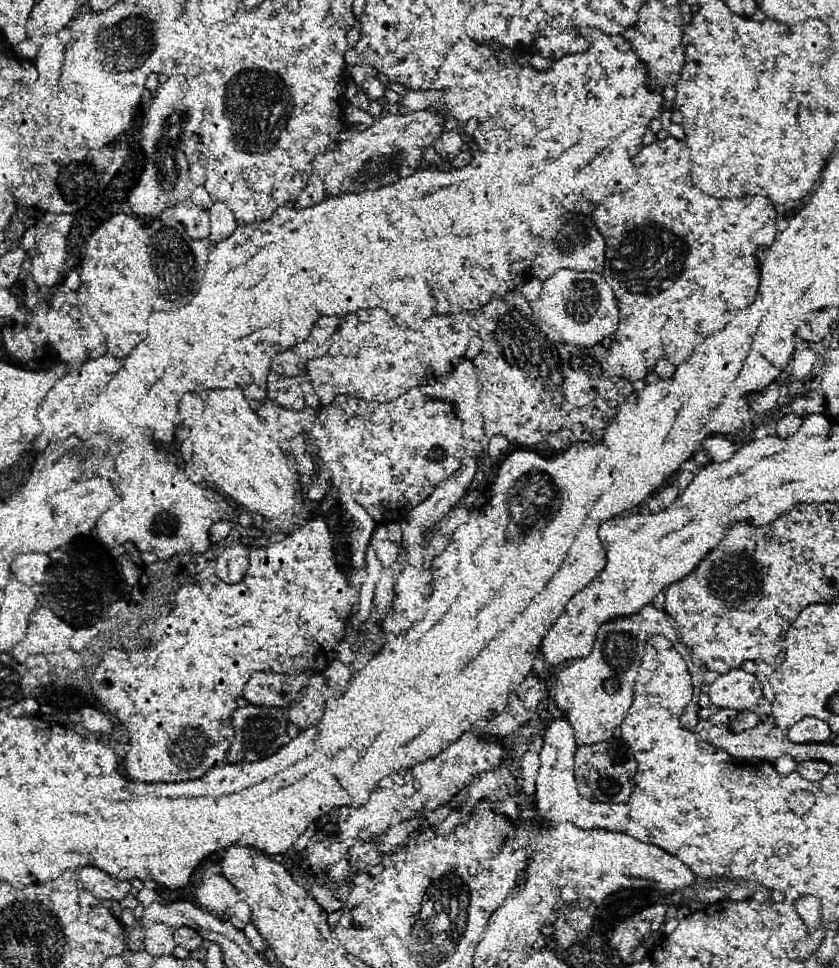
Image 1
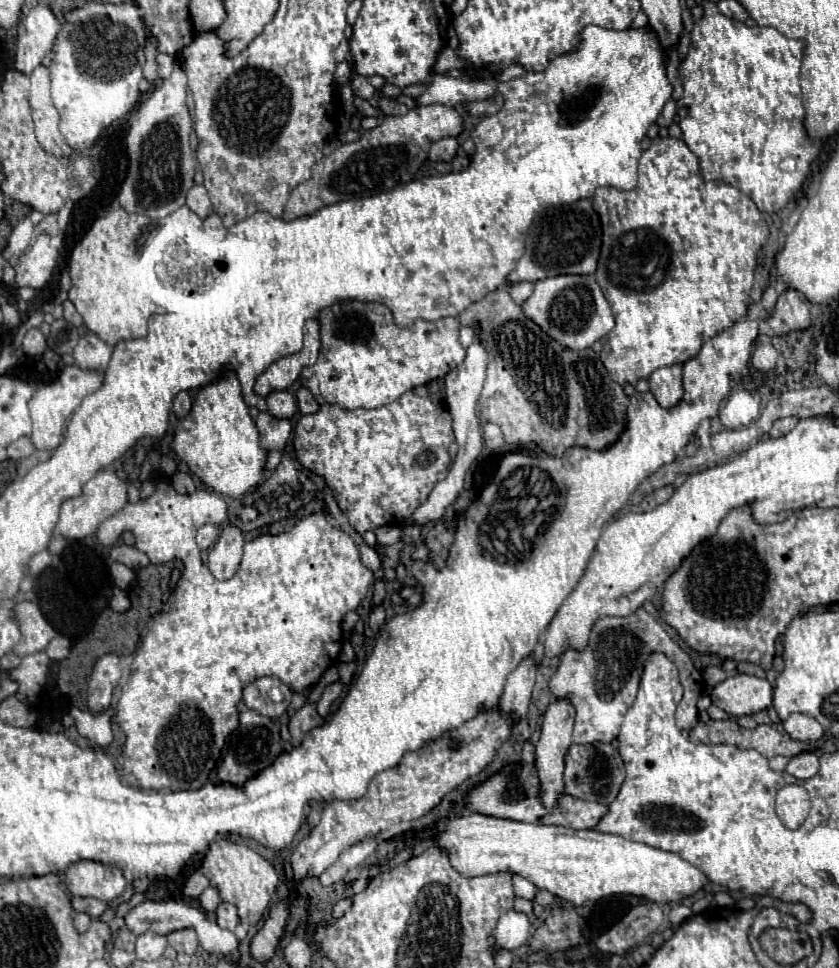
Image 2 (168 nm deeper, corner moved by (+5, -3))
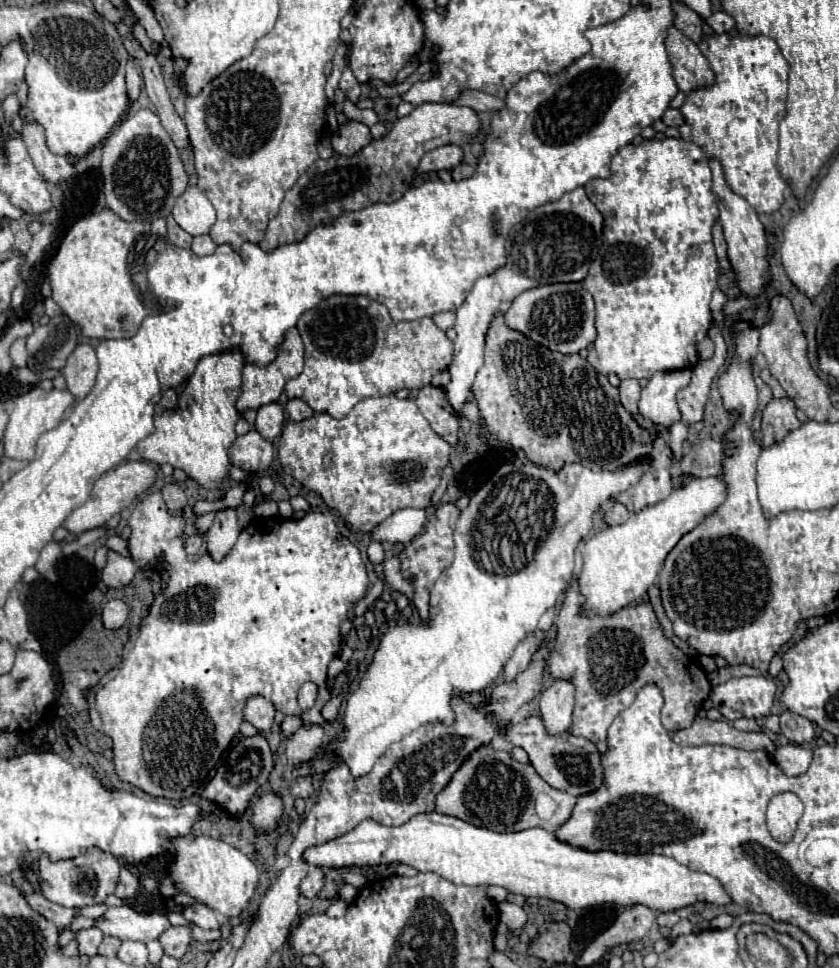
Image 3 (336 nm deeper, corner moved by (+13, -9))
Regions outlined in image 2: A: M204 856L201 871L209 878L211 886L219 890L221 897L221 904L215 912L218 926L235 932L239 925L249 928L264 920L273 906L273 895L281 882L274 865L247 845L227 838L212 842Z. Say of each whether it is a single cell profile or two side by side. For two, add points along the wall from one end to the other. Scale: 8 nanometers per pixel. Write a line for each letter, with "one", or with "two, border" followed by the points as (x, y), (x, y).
A: two, border (221, 901), (228, 901), (235, 906), (241, 924)

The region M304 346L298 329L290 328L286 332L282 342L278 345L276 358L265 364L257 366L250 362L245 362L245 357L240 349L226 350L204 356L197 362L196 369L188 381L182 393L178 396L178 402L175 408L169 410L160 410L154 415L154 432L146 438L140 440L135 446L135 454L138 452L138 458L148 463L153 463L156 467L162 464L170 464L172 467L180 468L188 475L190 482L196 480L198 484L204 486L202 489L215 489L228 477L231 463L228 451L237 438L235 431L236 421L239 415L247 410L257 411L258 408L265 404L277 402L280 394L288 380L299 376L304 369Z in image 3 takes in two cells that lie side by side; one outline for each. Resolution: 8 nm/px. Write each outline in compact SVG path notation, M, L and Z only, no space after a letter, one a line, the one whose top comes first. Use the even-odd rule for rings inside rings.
M292 327L290 331L286 332L281 344L278 345L276 358L270 364L257 366L257 364L245 362L242 393L236 401L236 411L239 412L239 415L243 415L247 410L257 411L265 404L277 402L280 394L284 391L286 382L301 374L304 369L304 360L304 346L301 336L298 329Z
M240 349L226 350L204 356L197 362L196 369L188 381L182 393L178 396L178 402L175 408L169 410L160 410L154 415L154 432L146 438L140 440L135 446L135 454L138 452L138 458L148 463L153 463L156 467L162 464L170 464L172 467L180 468L188 475L190 482L196 480L198 484L204 486L202 489L215 489L228 477L231 463L228 451L237 438L235 431L236 421L239 418L239 412L236 411L236 401L242 393L242 378L245 365L245 357Z

